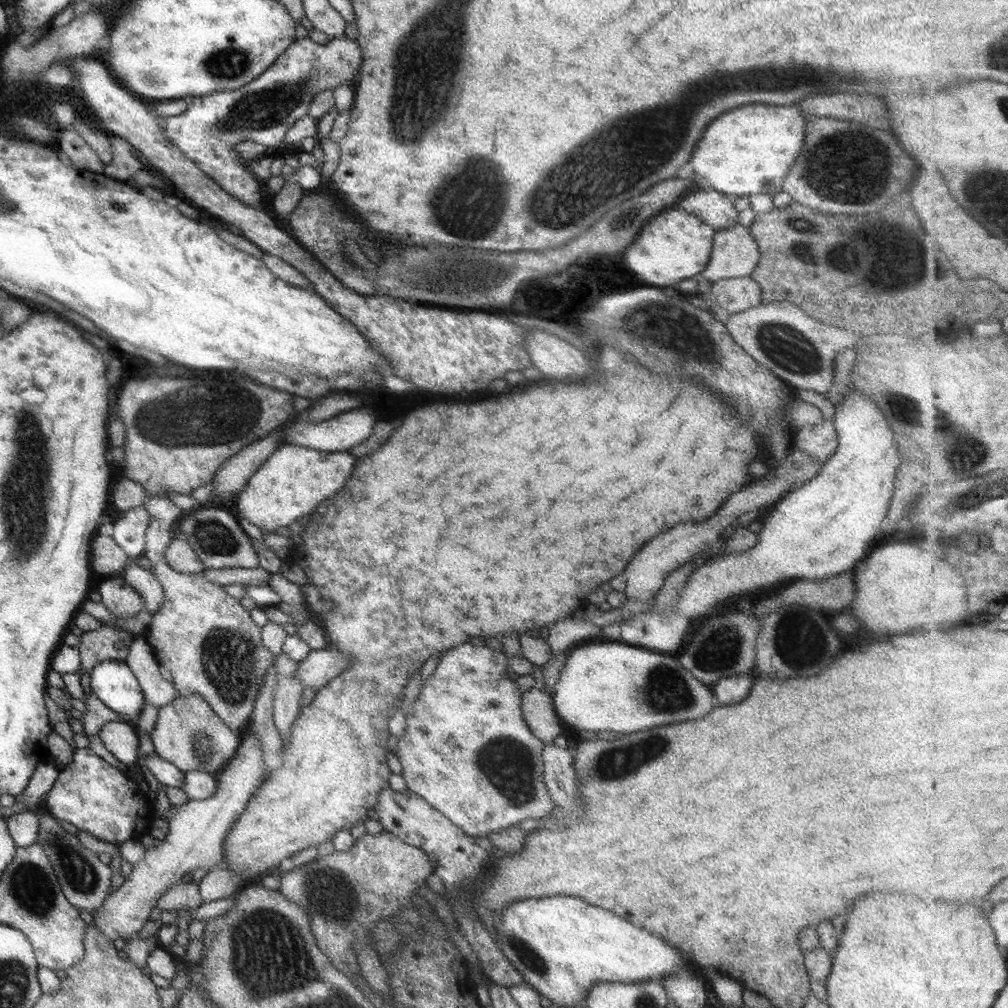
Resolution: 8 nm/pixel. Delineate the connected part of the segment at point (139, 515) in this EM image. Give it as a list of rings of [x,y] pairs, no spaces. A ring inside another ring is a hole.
[[[144,506],[132,508],[124,511],[122,518],[113,525],[111,537],[130,558],[138,557],[145,550],[145,536],[149,524],[150,515]]]

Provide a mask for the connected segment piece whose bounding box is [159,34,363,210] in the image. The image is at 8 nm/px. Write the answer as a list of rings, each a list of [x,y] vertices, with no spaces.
[[[345,34],[341,37],[330,38],[326,44],[312,41],[310,37],[296,39],[282,53],[274,64],[271,64],[259,78],[236,90],[212,93],[195,97],[187,110],[176,116],[162,117],[159,123],[167,134],[169,141],[174,143],[200,170],[203,170],[222,190],[245,205],[260,210],[262,193],[266,190],[265,183],[255,177],[240,159],[235,150],[238,143],[254,141],[265,147],[283,145],[286,131],[308,111],[315,96],[323,90],[334,90],[340,85],[351,84],[354,78],[361,78],[363,54],[359,40],[350,39]]]

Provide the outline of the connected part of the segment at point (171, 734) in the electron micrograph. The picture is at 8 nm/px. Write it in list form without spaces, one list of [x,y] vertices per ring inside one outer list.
[[[194,692],[189,696],[178,695],[169,705],[161,706],[151,732],[155,752],[184,773],[190,770],[218,773],[236,754],[241,737],[242,733],[230,731],[208,702]]]

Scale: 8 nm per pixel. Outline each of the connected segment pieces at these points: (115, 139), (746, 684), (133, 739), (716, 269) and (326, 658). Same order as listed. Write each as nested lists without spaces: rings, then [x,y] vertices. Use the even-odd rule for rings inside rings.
[[[111,135],[109,138],[113,148],[113,159],[110,164],[105,165],[104,173],[106,176],[126,181],[139,172],[147,171],[147,163],[127,140],[115,135]]]
[[[754,672],[721,678],[712,686],[716,703],[719,705],[734,705],[742,702],[749,696],[749,692],[756,682]]]
[[[118,719],[110,720],[102,725],[97,735],[102,739],[104,746],[128,768],[137,764],[140,741],[133,724]]]
[[[737,224],[714,235],[712,254],[701,272],[706,280],[746,278],[754,272],[760,253],[749,229]]]
[[[334,648],[311,650],[308,656],[298,663],[295,678],[301,687],[320,690],[330,679],[336,678],[348,665],[349,656]]]

